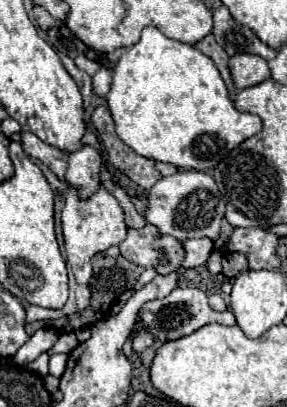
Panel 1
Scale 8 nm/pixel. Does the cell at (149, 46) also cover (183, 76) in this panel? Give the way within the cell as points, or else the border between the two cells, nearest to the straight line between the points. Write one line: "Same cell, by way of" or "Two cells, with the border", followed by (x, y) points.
Same cell, by way of (164, 65)

